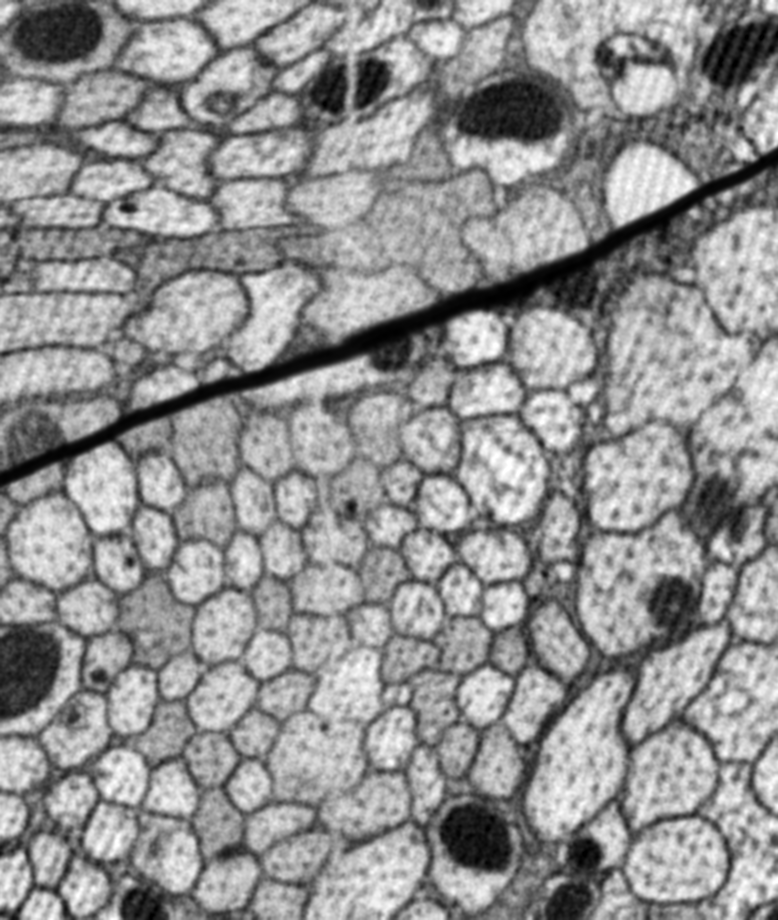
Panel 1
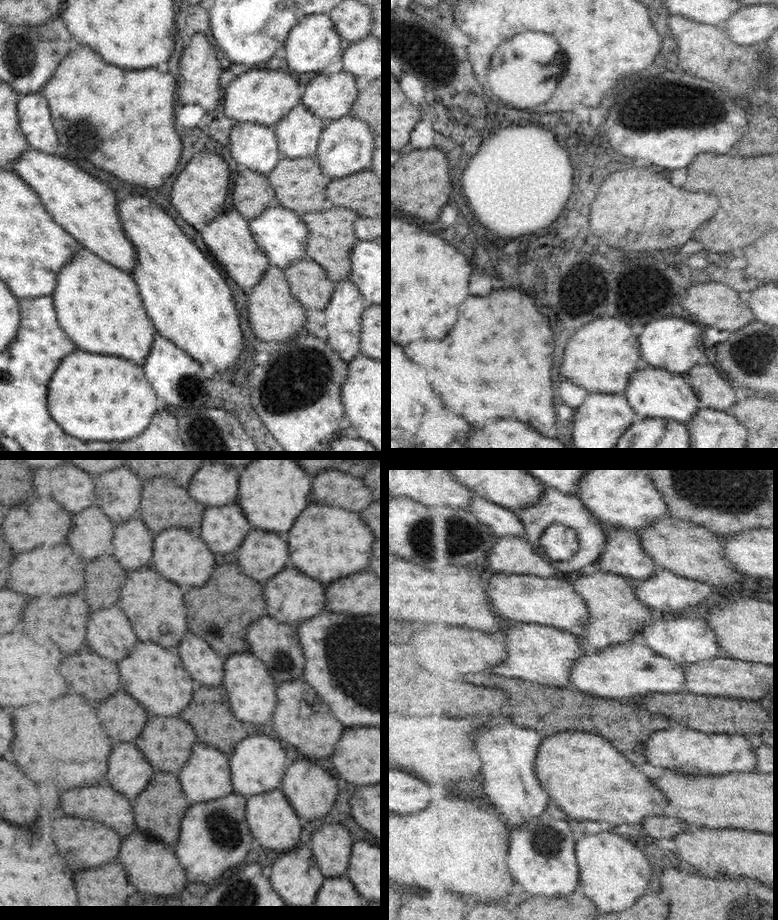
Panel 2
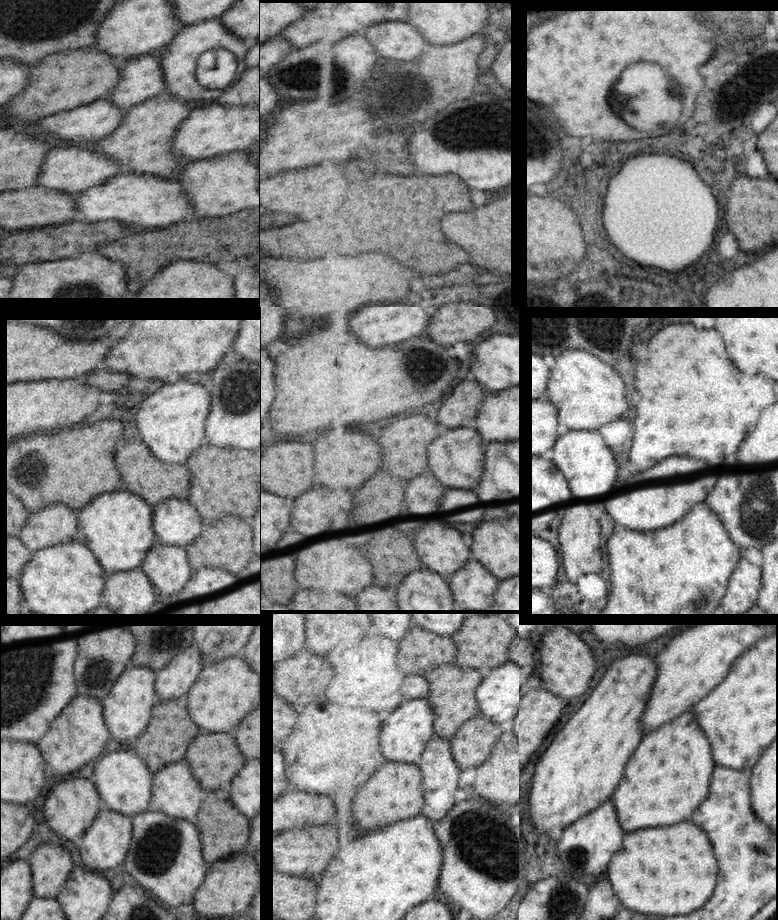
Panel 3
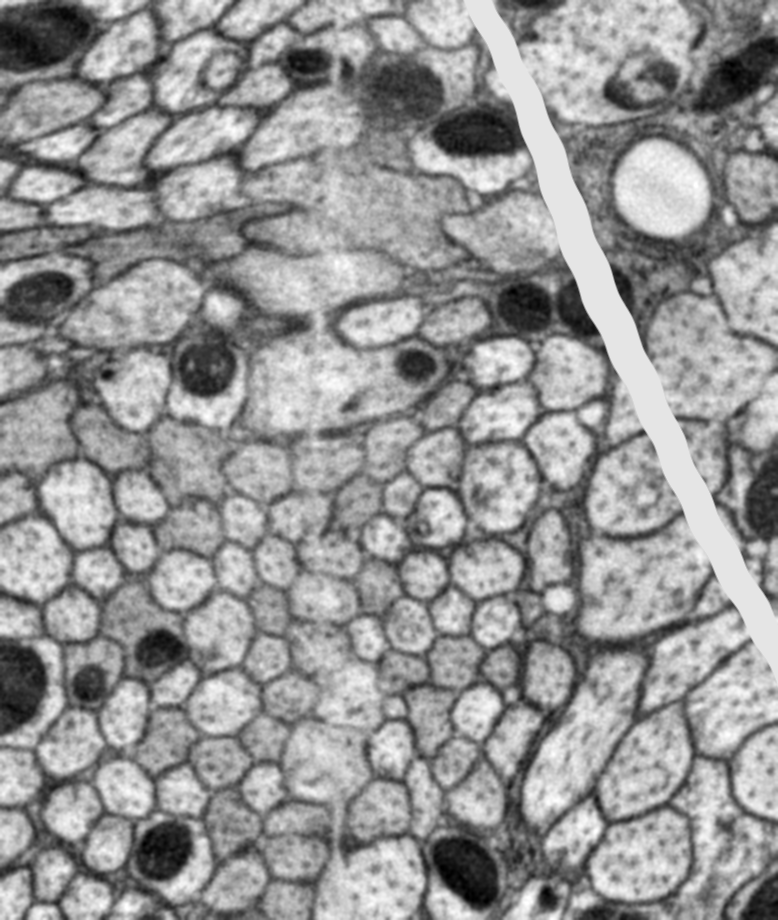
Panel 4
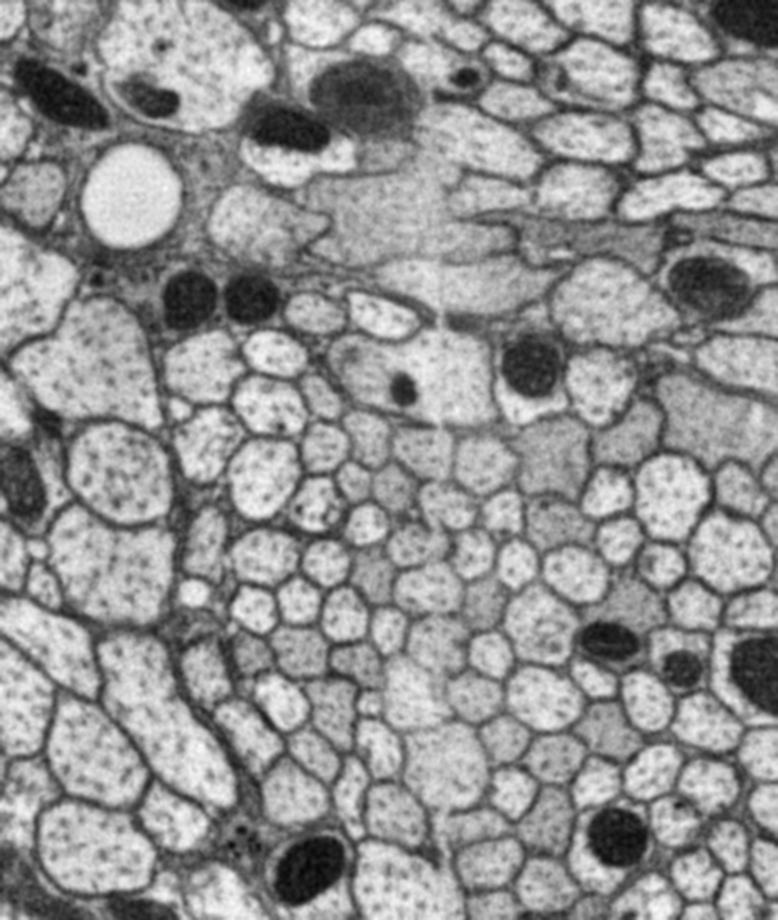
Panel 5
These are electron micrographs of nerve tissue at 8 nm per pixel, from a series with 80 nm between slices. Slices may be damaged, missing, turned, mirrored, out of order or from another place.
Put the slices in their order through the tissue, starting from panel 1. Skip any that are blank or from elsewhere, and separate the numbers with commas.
1, 2, 3, 4, 5

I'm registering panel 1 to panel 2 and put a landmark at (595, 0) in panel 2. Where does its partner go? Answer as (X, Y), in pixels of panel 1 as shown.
(571, 0)

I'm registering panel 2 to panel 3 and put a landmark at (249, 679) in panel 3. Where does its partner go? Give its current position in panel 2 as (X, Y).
(127, 664)

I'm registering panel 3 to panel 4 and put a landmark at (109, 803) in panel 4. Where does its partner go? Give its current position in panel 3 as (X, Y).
(111, 797)

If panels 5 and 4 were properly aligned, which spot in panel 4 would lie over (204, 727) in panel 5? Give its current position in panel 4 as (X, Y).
(550, 735)

